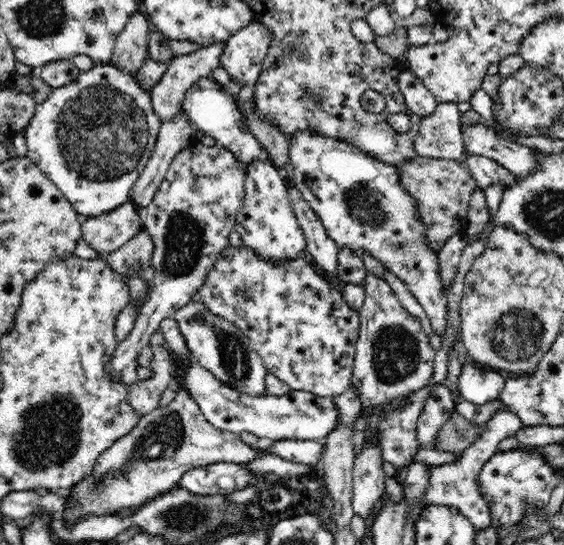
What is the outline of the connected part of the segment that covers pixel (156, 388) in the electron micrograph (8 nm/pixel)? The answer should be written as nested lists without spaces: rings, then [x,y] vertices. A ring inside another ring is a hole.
[[[160,331],[154,333],[152,337],[152,363],[150,363],[150,373],[152,377],[144,379],[144,381],[136,381],[132,383],[132,387],[128,387],[128,397],[132,401],[132,407],[138,411],[140,419],[146,415],[152,415],[154,411],[160,411],[160,401],[162,401],[162,393],[174,383],[174,367],[170,357],[166,355],[166,341],[162,337]]]

